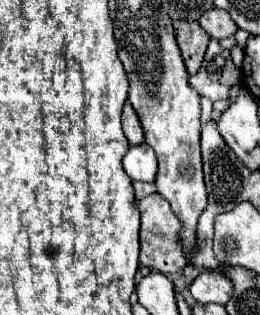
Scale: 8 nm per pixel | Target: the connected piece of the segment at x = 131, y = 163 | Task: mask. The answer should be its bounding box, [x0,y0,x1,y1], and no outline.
[124,142,158,182]

